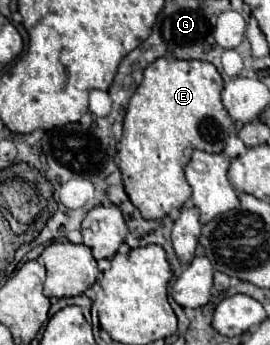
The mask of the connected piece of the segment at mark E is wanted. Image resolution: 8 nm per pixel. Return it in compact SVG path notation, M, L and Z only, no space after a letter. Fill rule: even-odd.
M157 58L145 68L143 82L129 100L123 138L117 144L125 192L145 220L163 218L191 198L183 170L193 150L223 150L233 120L221 104L221 90L223 78L211 62Z

